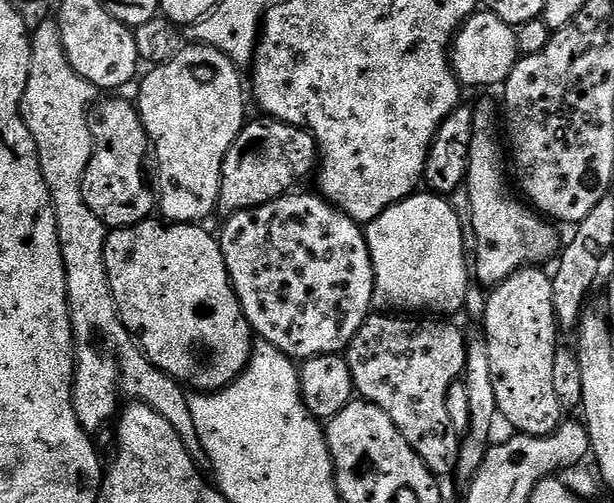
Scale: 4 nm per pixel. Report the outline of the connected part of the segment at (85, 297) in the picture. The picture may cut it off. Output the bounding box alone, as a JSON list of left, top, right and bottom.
[19,19,207,463]

